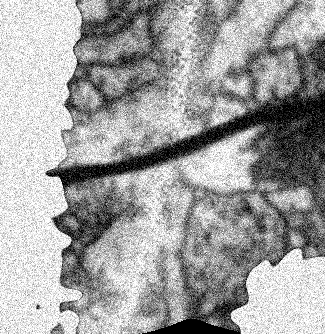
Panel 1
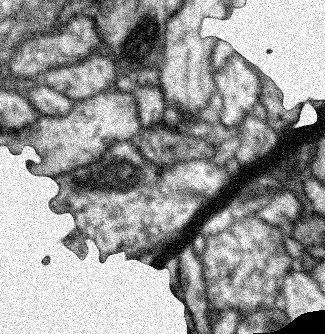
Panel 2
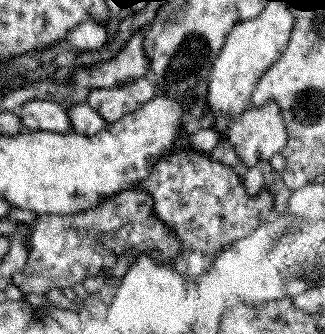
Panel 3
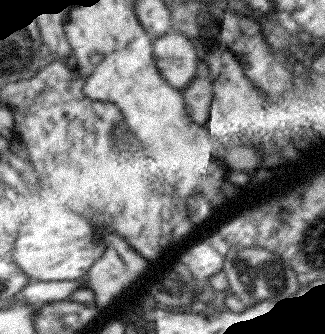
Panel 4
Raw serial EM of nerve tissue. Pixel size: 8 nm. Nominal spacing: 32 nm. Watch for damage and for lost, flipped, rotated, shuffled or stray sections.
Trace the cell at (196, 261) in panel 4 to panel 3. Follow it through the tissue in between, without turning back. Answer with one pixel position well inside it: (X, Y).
(315, 201)

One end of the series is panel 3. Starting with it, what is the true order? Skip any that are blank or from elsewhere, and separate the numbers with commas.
3, 1, 2, 4

